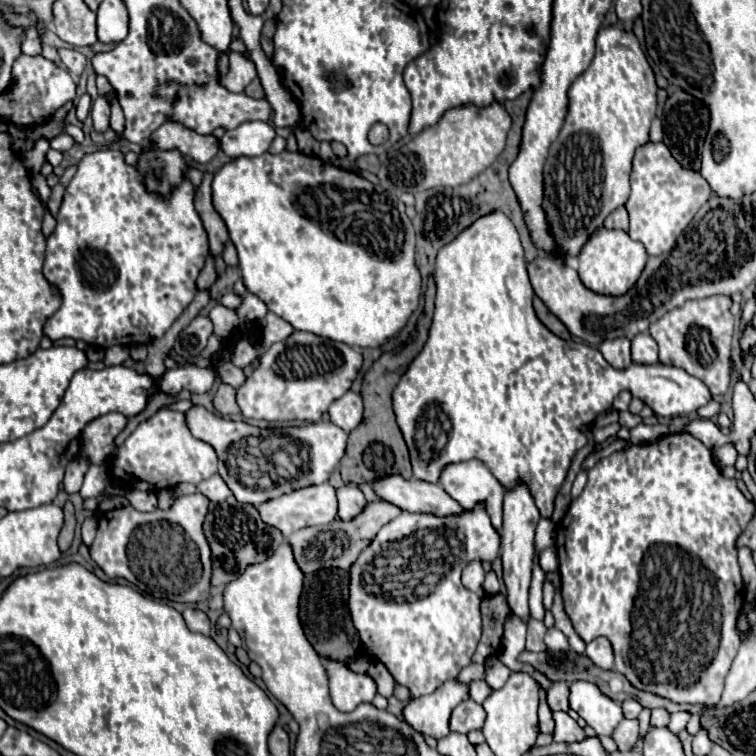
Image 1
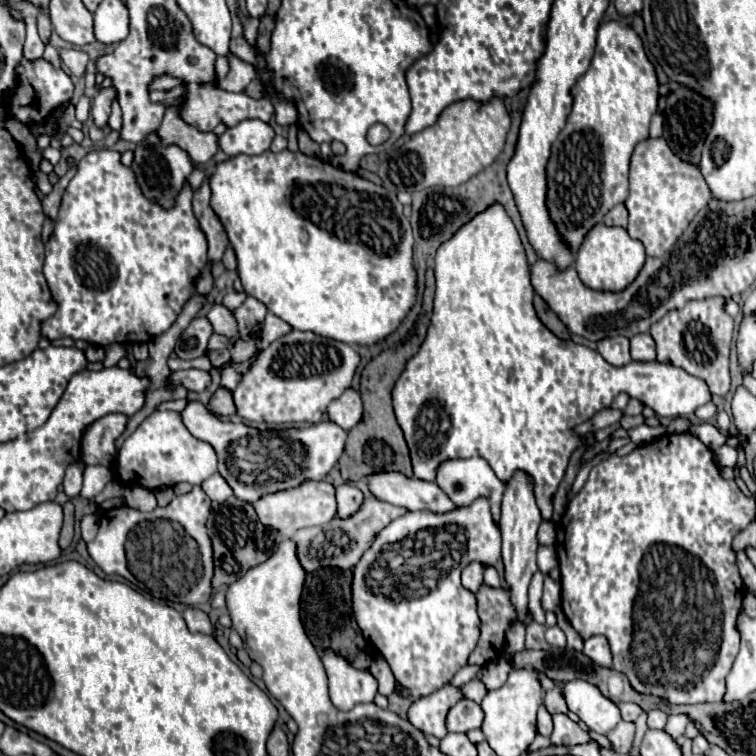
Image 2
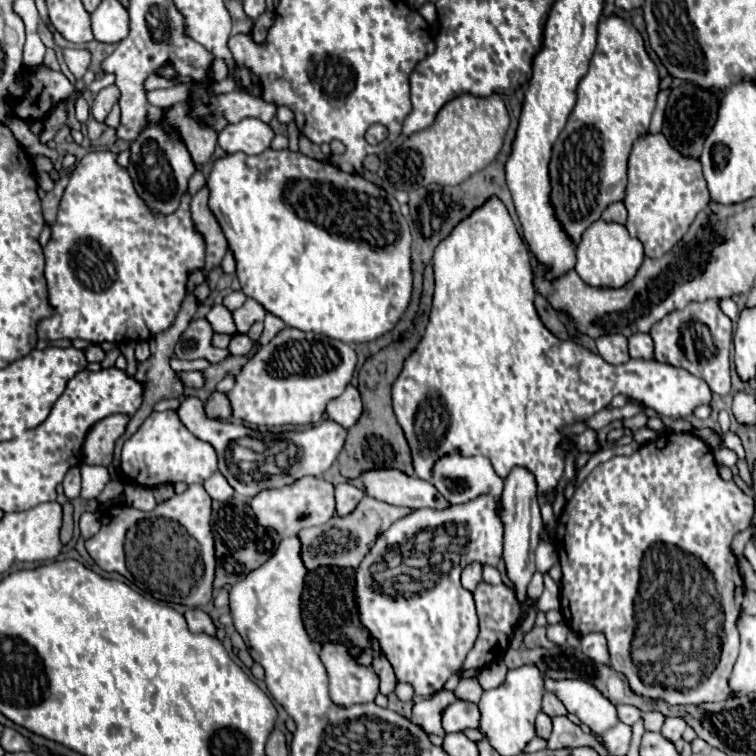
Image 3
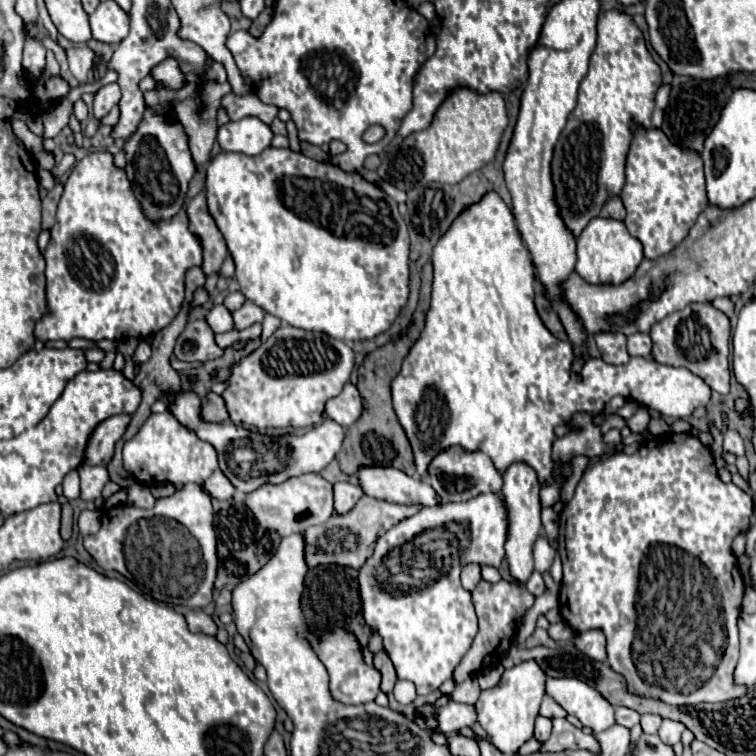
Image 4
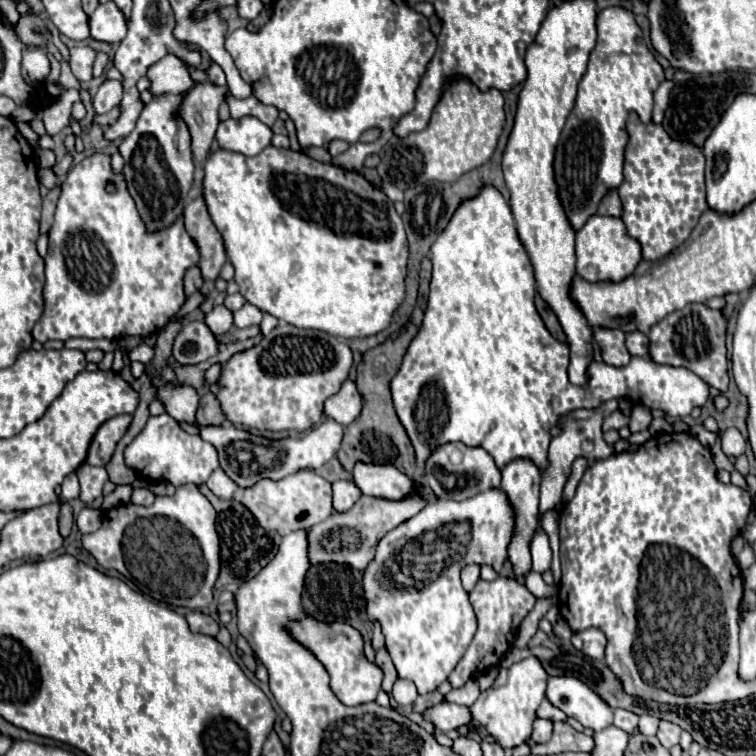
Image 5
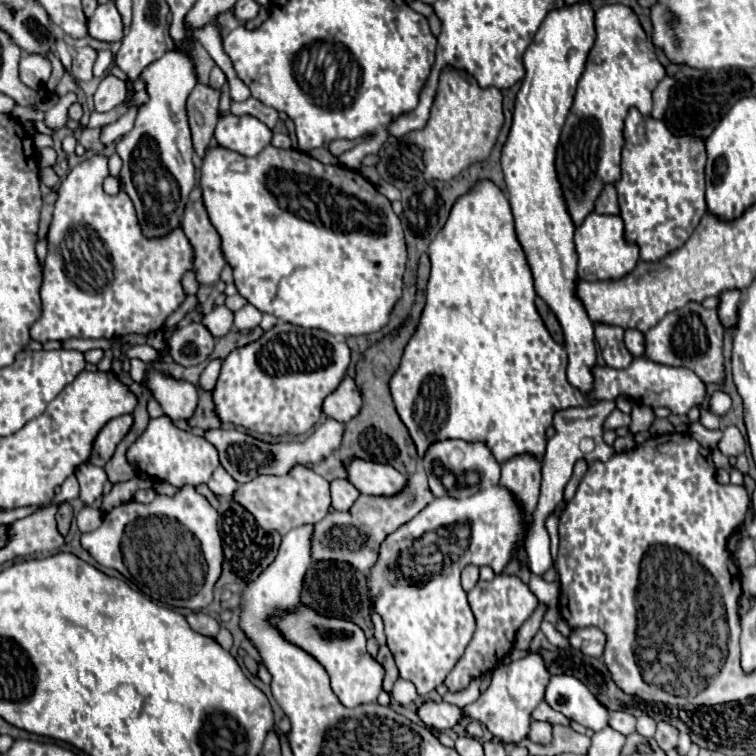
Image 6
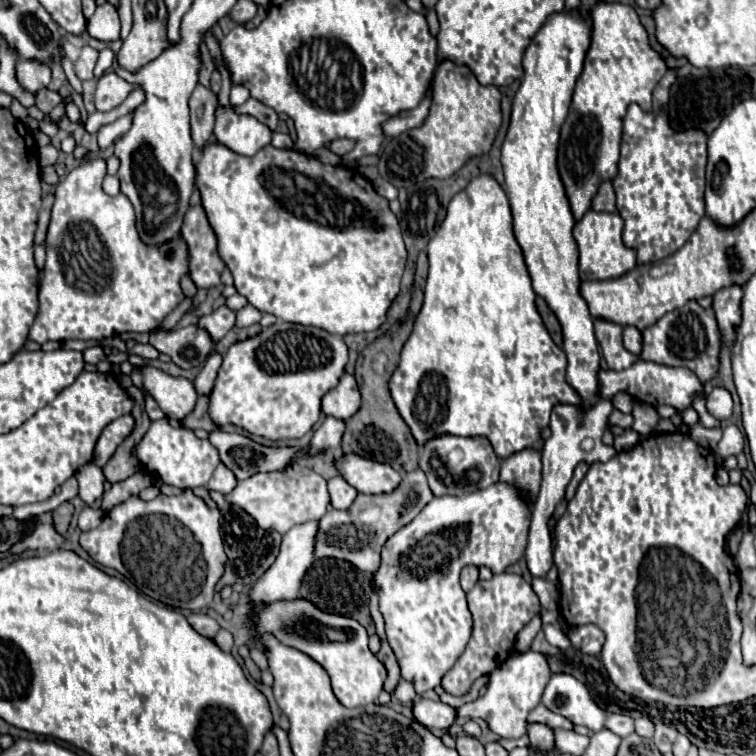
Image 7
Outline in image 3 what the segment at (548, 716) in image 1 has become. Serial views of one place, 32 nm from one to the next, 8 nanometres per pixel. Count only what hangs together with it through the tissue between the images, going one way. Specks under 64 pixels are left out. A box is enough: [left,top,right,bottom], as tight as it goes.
[536,714,552,740]

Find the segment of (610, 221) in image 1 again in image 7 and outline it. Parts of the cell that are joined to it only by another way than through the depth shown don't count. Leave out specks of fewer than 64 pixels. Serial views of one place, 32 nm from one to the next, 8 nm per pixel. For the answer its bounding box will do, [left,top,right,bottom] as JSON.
[592,180,616,212]

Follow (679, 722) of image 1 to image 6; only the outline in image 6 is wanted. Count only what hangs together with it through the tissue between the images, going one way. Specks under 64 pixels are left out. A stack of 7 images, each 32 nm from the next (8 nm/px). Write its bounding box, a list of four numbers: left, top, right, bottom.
[654,722,678,752]

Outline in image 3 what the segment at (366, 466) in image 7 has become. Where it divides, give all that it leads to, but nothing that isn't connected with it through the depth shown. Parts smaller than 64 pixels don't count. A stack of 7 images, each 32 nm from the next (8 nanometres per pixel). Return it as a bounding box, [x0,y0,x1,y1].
[362,468,448,508]

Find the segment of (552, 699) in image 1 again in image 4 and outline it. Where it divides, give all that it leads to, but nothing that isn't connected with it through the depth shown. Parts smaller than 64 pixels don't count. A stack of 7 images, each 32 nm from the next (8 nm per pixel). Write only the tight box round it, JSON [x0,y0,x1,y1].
[540,696,566,718]

